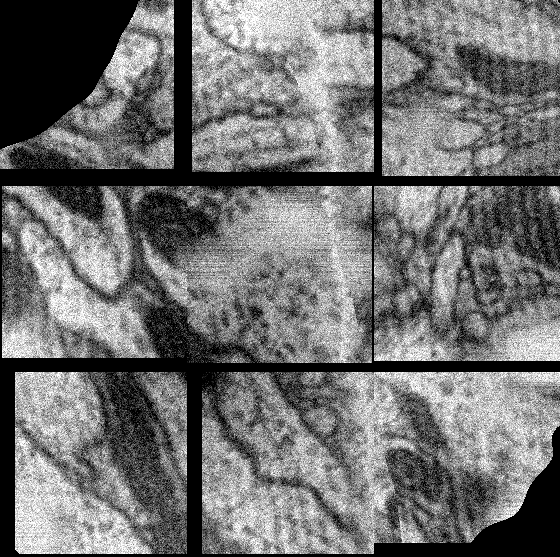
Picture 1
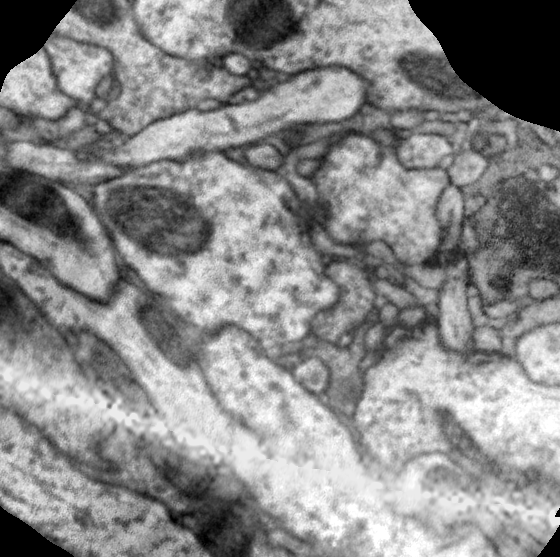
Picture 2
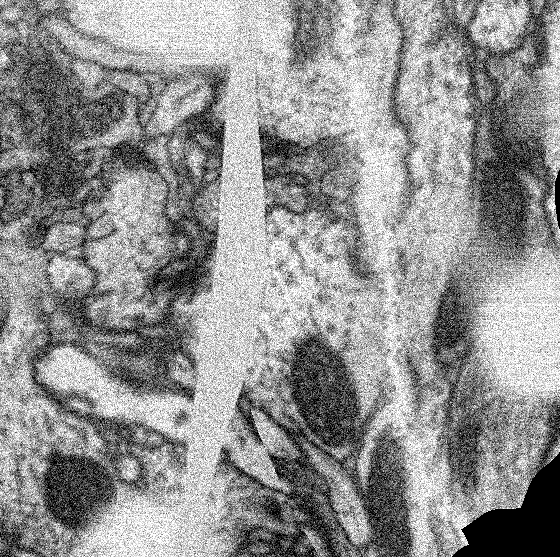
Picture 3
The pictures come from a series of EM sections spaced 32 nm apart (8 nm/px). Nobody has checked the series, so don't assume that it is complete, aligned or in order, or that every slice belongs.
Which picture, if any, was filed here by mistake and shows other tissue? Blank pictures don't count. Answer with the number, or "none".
none

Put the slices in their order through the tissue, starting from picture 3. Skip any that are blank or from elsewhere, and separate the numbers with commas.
3, 2, 1

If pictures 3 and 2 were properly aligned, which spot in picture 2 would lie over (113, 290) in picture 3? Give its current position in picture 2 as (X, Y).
(377, 170)

